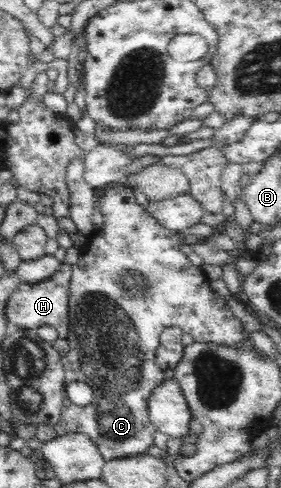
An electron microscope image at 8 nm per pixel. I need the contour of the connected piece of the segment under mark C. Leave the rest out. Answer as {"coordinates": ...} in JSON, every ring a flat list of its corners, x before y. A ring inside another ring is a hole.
{"coordinates":[[119,187,119,188,107,188,101,200,99,200,99,212,103,215,103,227,96,230,95,234,80,240,82,246,82,255,76,264,72,264,72,277,69,285,69,323,70,332,67,336,70,349,67,354,63,354,62,363,64,364,65,384,70,382,84,382,88,384,94,392,93,400,87,407,72,406,70,400,65,396,62,402,62,412,60,414,60,420,55,424,54,431,57,436,63,436,65,433,83,433,86,434,96,445,101,453,101,456,105,461,113,459,124,459,128,456,142,455,148,452,149,447,152,447,153,434,155,434,156,426,152,423,150,415,148,414,148,400,151,396,154,388,165,382,165,374,162,368,156,361,156,350,159,346,159,336,163,333,163,330,168,327,181,328,183,333,191,334,194,338,194,342,212,342,213,344,224,344,225,346,238,346,238,348,252,348,260,358,265,358,259,348,253,345,251,341,251,334,245,332,243,322,231,312,231,308,227,305,225,299,219,296,211,287,209,287,209,279,205,277,200,266,192,264,189,261,188,256,183,254,179,249,180,240,175,231,161,227,161,224,157,223,157,220,153,216,146,212,146,209,142,205,137,204,134,190,131,187],[126,273,139,273,147,279,147,288,145,290,135,290,135,292,128,292,124,290,121,282,121,274]]}

